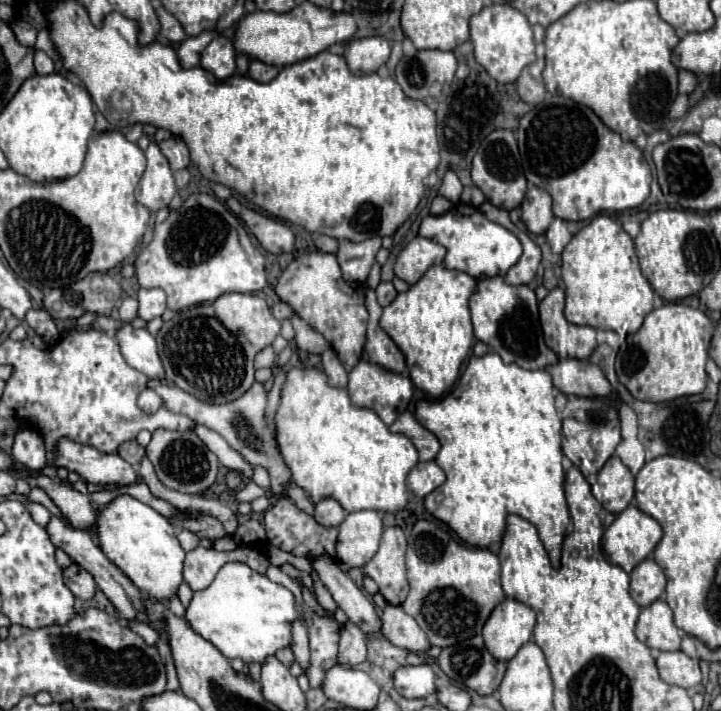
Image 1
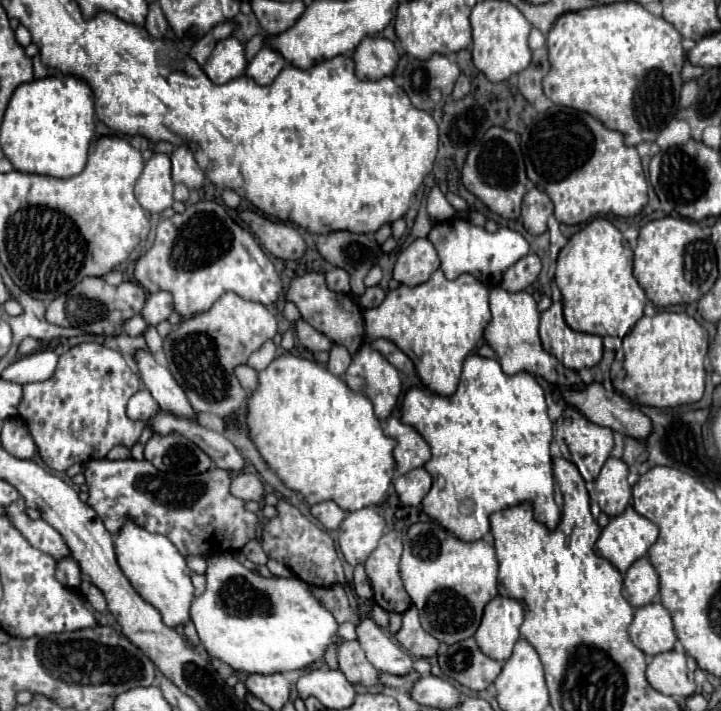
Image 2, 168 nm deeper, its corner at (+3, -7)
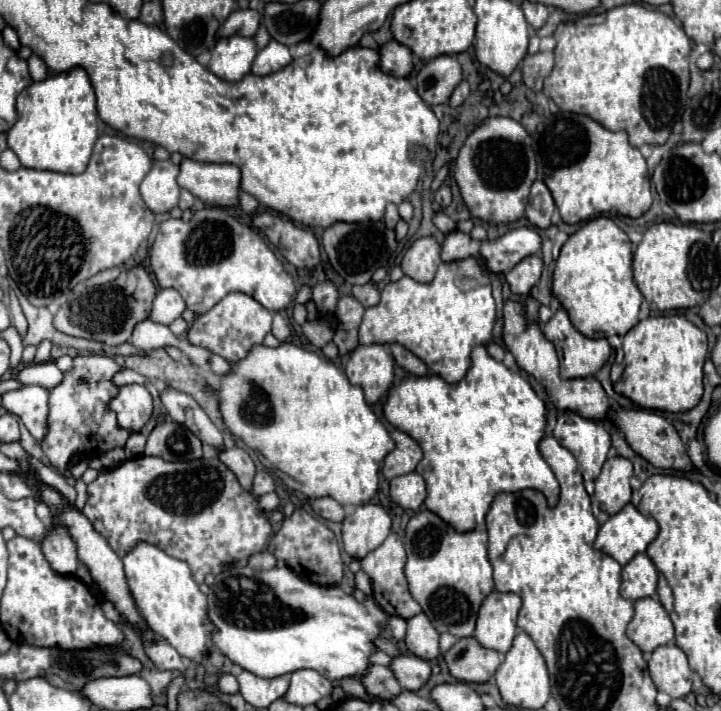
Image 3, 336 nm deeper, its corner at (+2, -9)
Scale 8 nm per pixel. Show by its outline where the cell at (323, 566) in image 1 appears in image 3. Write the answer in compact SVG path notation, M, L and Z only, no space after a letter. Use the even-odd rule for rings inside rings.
M400 654L392 658L390 670L404 690L418 690L430 678L430 664L414 654Z

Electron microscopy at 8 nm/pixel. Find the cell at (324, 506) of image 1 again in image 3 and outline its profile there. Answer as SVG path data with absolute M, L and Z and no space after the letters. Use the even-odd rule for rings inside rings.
M332 498L312 500L312 510L316 514L320 514L322 518L330 520L330 522L342 522L344 520L344 508L336 500L332 500Z

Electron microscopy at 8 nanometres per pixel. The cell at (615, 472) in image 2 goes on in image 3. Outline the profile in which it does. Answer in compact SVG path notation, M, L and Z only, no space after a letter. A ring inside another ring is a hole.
M616 456L608 458L600 476L596 480L585 481L584 486L590 497L596 496L600 508L612 516L630 502L630 478L632 462L622 456Z

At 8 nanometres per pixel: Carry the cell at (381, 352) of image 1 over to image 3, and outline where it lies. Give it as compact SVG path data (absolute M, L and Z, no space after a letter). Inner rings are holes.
M392 344L390 350L392 350L392 356L394 356L396 364L398 364L400 368L404 368L406 372L410 372L410 374L414 374L414 376L426 376L426 374L428 374L428 366L426 366L420 358L416 358L410 350L406 350L404 346Z

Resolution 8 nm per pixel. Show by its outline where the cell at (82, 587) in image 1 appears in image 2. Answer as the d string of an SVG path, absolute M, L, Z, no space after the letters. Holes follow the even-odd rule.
M73 558L57 560L55 576L63 586L69 586L69 588L79 588L79 584L81 584L81 570Z

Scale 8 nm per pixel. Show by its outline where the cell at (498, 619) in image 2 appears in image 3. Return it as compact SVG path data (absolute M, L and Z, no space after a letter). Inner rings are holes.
M492 592L480 606L474 638L490 650L506 654L516 636L516 618L522 600L512 592Z

